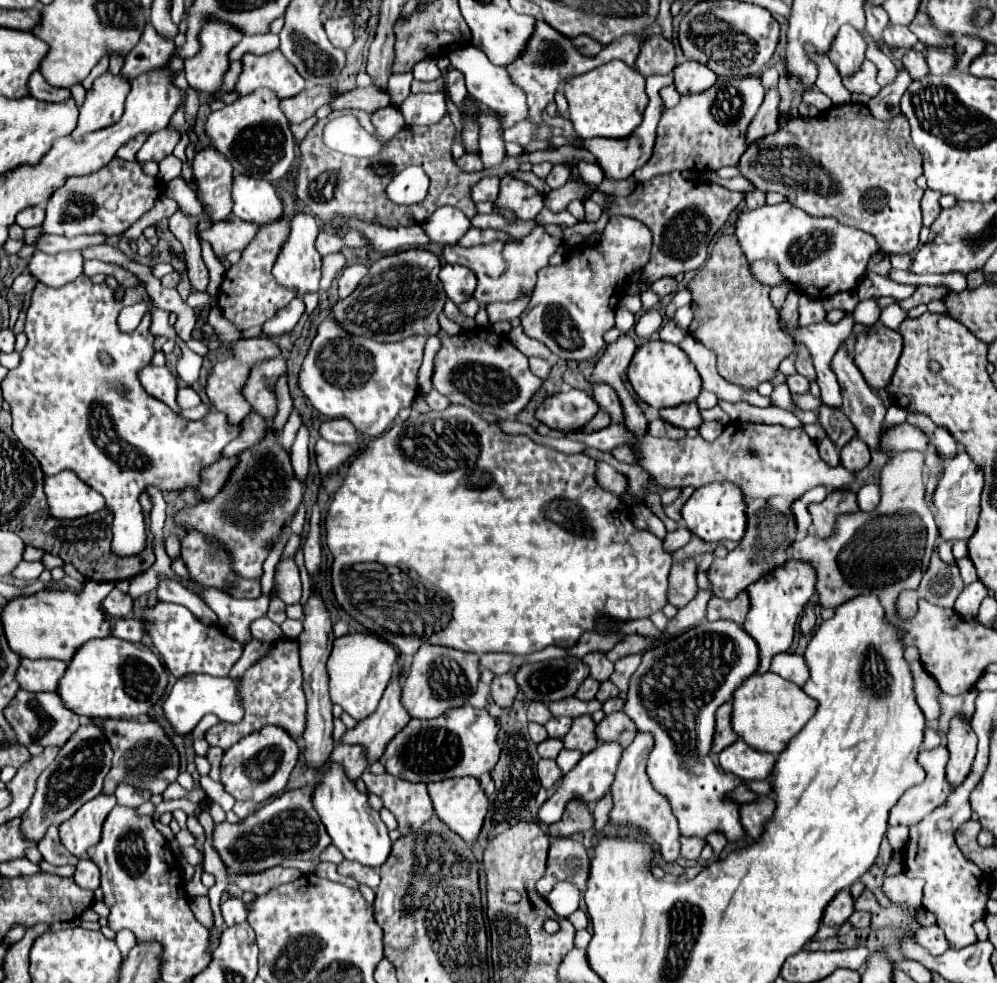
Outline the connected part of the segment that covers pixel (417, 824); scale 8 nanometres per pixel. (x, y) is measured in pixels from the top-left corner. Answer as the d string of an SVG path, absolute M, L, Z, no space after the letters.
M365 770L361 778L367 792L379 796L383 806L397 818L401 834L415 832L433 816L433 804L425 784L413 784L391 774L375 776L369 770Z

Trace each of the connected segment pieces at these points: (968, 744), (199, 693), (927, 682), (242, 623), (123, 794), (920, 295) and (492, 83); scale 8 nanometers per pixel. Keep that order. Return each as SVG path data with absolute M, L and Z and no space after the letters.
M961 718L951 720L951 730L947 734L947 750L949 750L949 766L947 766L947 782L951 790L957 790L961 782L969 776L975 758L977 736L971 730L969 722Z
M187 674L187 676L179 678L173 684L171 692L167 694L167 700L163 702L163 716L167 718L171 728L183 736L193 732L193 728L199 724L199 720L209 712L217 714L219 720L225 720L225 722L239 722L243 716L243 708L237 698L237 682L239 680L231 680L227 676L215 678L215 676L207 676L207 674L193 674L193 676Z
M915 648L905 650L905 660L909 662L909 668L913 670L913 690L915 690L917 706L921 706L927 724L933 726L937 722L937 716L939 716L939 704L937 704L939 688L933 682L933 676L925 672Z
M201 586L197 588L201 590L207 606L217 614L219 628L237 642L247 644L251 640L249 624L267 614L269 596L261 596L255 600L237 600L237 598L229 598L221 590L201 588Z
M129 784L117 786L115 796L117 796L117 804L121 806L141 806L143 802L151 800L149 790L137 790L135 786L129 786Z
M919 286L911 298L901 300L899 304L905 310L911 310L917 304L929 304L931 300L943 300L943 288L937 288L937 286Z
M465 46L461 50L453 50L453 54L449 54L449 60L451 60L451 66L457 68L465 76L465 84L467 84L469 94L473 98L477 98L481 104L485 104L489 110L499 114L503 130L529 118L529 106L525 102L525 92L517 84L513 84L513 80L509 78L505 68L493 66L481 50L477 50L475 46Z

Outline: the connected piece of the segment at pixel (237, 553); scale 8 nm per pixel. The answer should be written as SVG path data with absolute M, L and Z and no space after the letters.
M267 434L261 444L239 454L239 464L221 494L177 514L177 524L185 530L199 530L225 542L233 554L233 572L243 578L261 578L269 542L279 536L283 524L291 520L301 500L303 486L293 476L289 454L283 452L277 436Z

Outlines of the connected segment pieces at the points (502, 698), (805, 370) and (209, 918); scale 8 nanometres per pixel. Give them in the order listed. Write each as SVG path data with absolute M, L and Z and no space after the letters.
M507 672L507 674L501 674L501 676L495 676L493 682L491 682L491 698L497 706L501 708L509 708L515 700L515 694L517 694L517 682L513 678L513 672Z
M795 341L794 344L798 348L797 364L795 364L795 366L797 366L797 372L799 372L799 374L803 374L805 378L809 378L811 382L815 381L815 368L813 366L809 352L802 344L799 344Z
M198 896L190 900L190 908L195 917L205 927L210 928L214 924L212 909L208 896Z

